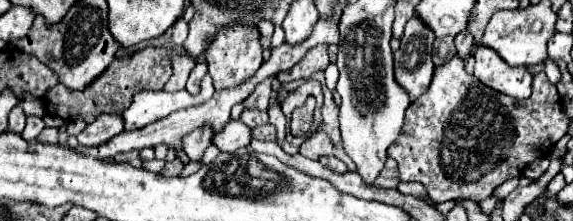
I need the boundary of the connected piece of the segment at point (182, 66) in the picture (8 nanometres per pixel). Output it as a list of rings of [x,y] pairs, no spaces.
[[[174,51],[170,55],[172,55],[172,77],[164,85],[164,91],[178,91],[178,89],[184,89],[186,79],[188,79],[192,67],[196,65],[196,61],[192,61],[192,57],[188,57],[188,55],[178,55]]]

